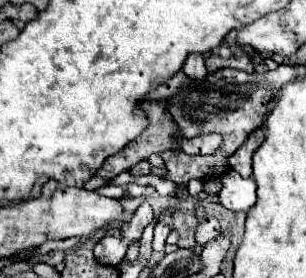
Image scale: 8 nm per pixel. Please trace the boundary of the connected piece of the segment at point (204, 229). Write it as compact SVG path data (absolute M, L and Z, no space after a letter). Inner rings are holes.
M203 218L195 228L195 240L199 244L207 244L219 232L221 232L221 228L219 228L219 222L215 218Z

